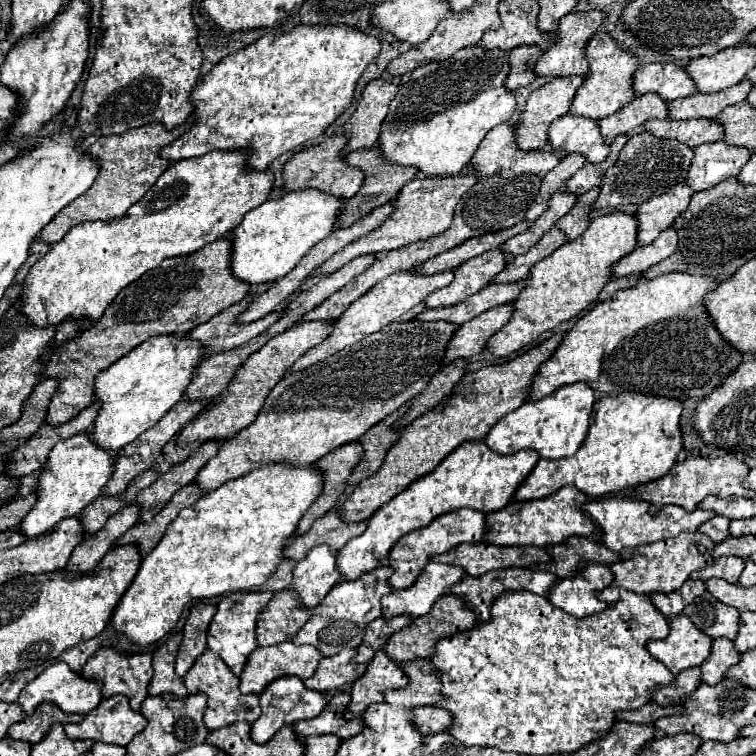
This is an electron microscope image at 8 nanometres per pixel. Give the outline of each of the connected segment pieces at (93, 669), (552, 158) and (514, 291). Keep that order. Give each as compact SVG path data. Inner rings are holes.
M101 650L99 654L95 654L95 658L91 658L91 662L87 662L81 676L87 680L101 682L105 698L109 698L113 694L125 694L131 702L131 708L139 710L141 702L147 698L147 686L153 678L153 664L151 662L153 662L153 656L149 652L125 656L125 654L119 654L115 650Z
M503 122L501 126L493 128L483 142L479 144L479 148L475 150L473 158L471 158L471 170L483 180L489 178L493 174L503 174L503 176L521 176L521 174L545 174L551 168L555 168L559 164L559 156L555 152L541 152L541 150L533 150L533 152L525 152L525 150L517 150L515 146L515 128L509 122Z
M525 280L515 282L515 284L487 284L483 290L473 294L465 302L459 302L459 304L449 306L449 308L425 310L425 312L417 314L415 320L417 322L439 322L439 320L445 320L445 322L451 322L451 324L459 326L459 324L479 316L481 312L485 312L489 308L513 302L513 298L517 298L517 294L521 292L523 286L525 286Z

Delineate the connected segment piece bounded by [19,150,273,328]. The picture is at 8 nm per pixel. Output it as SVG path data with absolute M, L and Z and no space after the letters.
M247 150L239 152L211 152L199 158L185 158L173 162L149 188L149 192L135 204L131 210L119 218L109 222L83 222L71 228L61 242L51 246L51 250L37 260L29 274L25 276L25 284L19 296L19 310L27 318L31 326L59 326L67 318L73 320L89 320L97 322L105 308L113 302L113 298L131 282L141 278L145 272L157 268L163 260L175 256L187 256L195 250L203 248L209 242L225 238L231 228L235 228L245 212L263 204L273 188L271 172L257 172L245 168Z

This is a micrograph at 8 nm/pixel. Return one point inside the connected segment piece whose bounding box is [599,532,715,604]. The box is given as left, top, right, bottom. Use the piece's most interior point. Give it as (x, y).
(663, 566)

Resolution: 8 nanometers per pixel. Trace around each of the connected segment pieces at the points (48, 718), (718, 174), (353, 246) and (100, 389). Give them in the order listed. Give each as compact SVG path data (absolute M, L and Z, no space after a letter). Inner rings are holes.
M41 706L33 716L25 716L23 722L19 722L19 726L11 726L9 736L15 738L15 740L27 740L31 744L37 744L47 736L47 732L51 730L53 720L57 720L59 724L79 724L83 720L83 716L81 714L63 714L61 710L57 710L57 706Z
M725 142L701 144L695 148L695 156L687 172L685 184L693 192L707 190L727 178L737 176L743 164L749 160L749 156L749 150L727 146Z
M463 168L463 172L455 178L413 178L411 182L407 182L407 186L403 186L403 190L397 194L397 198L391 200L393 214L379 228L367 232L365 236L353 240L349 246L345 246L337 254L333 254L329 260L325 260L321 266L317 266L309 278L327 276L357 256L397 250L401 246L407 246L407 244L413 244L419 240L429 240L433 236L441 234L443 230L447 230L451 226L453 210L455 210L457 202L475 182L477 182L477 178L469 168Z
M155 336L97 374L95 402L101 402L101 410L89 430L93 444L101 450L117 452L141 432L155 426L155 422L159 422L159 418L181 400L183 390L201 360L203 348L199 342L177 336Z

